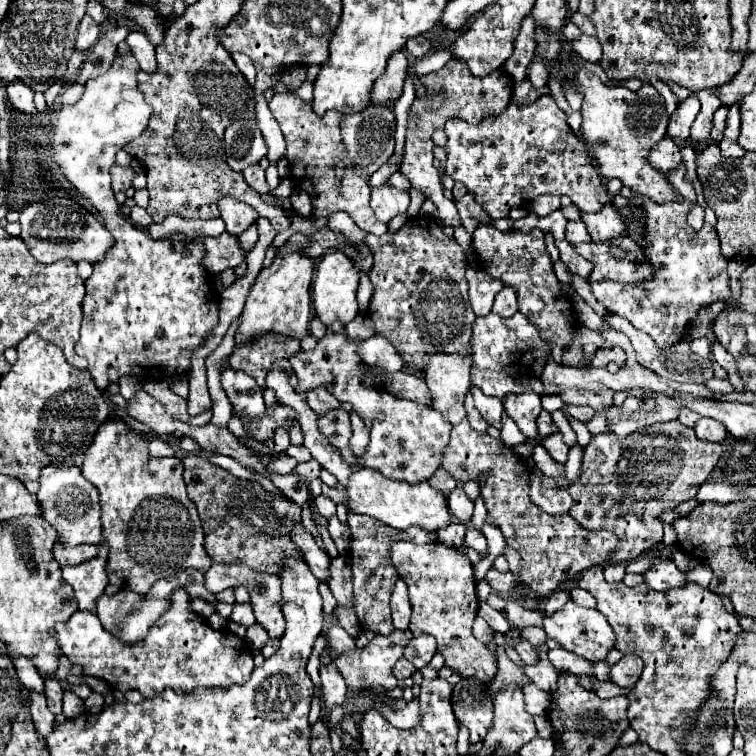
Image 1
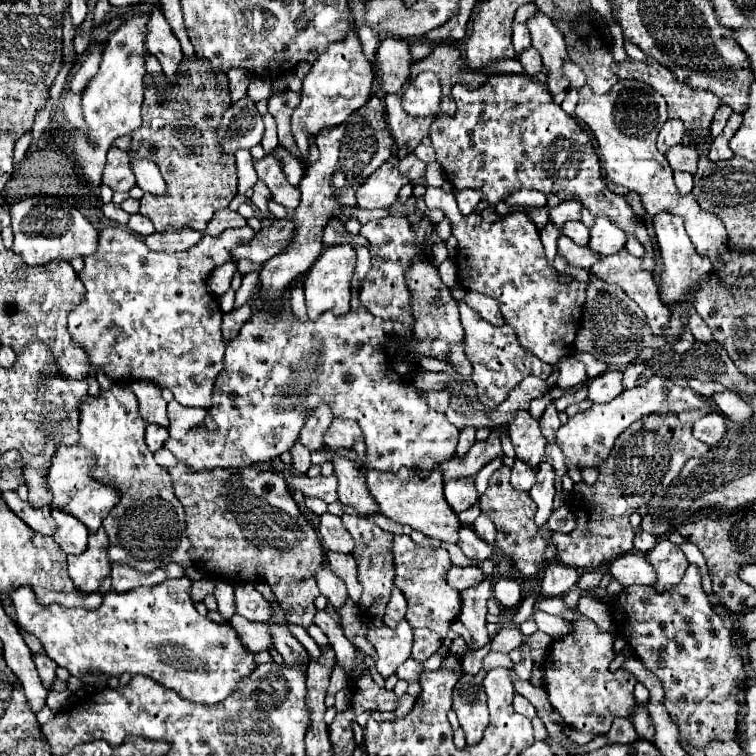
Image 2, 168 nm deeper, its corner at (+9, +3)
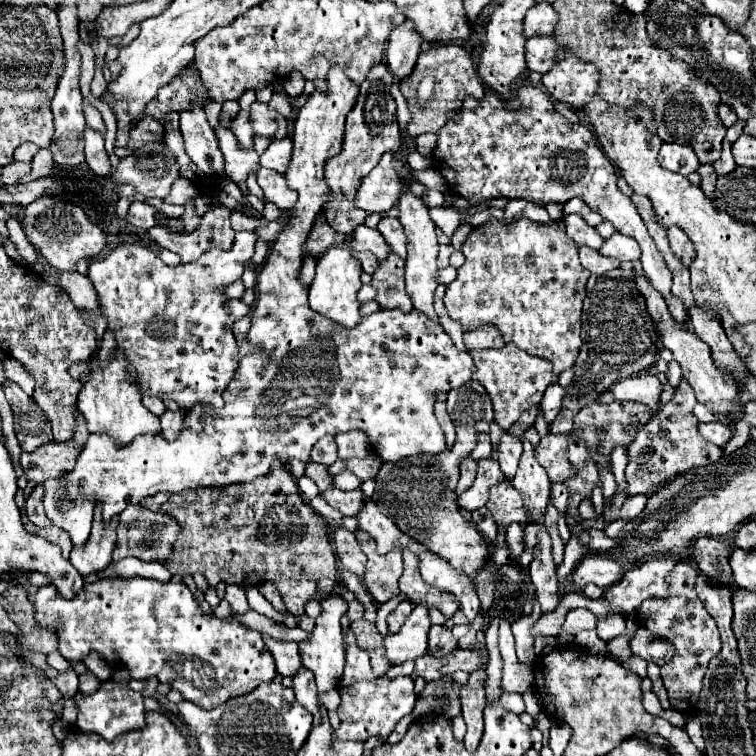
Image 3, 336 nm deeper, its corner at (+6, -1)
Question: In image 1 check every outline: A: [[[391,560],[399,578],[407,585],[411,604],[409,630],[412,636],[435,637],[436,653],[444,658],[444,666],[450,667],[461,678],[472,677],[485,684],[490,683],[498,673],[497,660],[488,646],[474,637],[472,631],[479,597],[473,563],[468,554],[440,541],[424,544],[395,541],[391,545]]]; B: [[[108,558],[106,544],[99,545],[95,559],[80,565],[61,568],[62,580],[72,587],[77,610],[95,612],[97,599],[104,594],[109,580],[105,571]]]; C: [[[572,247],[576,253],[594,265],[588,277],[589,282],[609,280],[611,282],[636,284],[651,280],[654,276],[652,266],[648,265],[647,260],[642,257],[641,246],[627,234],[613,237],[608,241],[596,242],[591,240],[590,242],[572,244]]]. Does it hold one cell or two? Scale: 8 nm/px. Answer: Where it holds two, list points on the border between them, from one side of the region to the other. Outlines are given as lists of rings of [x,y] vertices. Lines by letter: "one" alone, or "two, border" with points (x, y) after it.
A: one
B: one
C: one

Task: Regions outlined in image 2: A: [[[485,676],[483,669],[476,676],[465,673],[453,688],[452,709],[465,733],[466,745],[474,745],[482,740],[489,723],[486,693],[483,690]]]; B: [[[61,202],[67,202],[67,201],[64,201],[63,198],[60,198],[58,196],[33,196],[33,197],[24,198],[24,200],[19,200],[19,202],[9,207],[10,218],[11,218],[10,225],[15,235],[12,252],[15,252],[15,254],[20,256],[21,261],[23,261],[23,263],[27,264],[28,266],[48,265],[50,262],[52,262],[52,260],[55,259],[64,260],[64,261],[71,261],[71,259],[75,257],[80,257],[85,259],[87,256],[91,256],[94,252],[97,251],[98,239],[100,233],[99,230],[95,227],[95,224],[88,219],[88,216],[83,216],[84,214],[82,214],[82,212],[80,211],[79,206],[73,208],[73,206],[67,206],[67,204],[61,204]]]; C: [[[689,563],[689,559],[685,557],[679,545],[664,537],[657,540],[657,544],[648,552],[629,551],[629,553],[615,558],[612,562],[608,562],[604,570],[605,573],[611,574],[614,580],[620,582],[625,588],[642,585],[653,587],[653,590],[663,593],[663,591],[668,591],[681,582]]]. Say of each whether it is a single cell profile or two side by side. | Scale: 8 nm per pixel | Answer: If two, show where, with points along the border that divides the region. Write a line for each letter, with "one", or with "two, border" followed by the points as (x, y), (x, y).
A: one
B: one
C: two, border (646, 553), (645, 558), (654, 569), (655, 580), (653, 587)

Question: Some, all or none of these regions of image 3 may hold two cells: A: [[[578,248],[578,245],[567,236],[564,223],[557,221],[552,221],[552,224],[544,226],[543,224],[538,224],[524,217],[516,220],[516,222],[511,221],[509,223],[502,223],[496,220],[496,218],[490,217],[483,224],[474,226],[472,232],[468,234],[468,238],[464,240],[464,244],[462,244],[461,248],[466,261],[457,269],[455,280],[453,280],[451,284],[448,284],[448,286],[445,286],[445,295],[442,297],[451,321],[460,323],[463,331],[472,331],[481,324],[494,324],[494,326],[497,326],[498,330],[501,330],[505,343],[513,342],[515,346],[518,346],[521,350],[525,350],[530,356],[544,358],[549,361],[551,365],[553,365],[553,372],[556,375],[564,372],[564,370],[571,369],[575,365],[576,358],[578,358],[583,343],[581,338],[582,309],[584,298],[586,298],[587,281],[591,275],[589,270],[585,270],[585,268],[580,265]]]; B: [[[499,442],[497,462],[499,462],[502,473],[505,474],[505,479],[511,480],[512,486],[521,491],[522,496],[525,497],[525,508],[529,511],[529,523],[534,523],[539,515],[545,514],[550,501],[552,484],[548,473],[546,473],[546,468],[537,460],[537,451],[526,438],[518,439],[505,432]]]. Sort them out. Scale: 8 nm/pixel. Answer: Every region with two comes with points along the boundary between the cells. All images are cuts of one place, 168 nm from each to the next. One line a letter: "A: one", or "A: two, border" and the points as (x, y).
A: one
B: two, border (521, 439), (522, 450), (516, 473), (511, 481)

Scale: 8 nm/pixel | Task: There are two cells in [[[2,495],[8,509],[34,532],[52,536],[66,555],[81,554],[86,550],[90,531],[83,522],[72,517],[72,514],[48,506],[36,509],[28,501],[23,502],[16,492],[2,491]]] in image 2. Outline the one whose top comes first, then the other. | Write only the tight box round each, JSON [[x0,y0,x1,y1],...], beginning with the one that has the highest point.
[[2,491,56,536],[50,507,90,555]]

